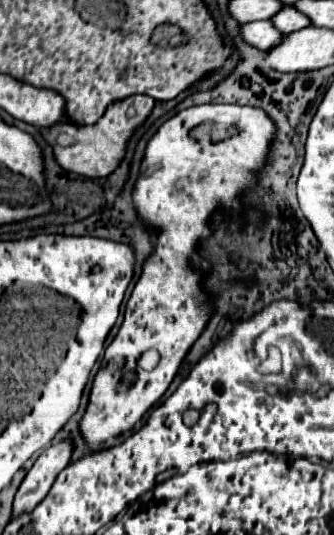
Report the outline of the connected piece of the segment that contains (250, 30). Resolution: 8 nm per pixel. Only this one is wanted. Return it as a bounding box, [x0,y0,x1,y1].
[241,21,285,51]

